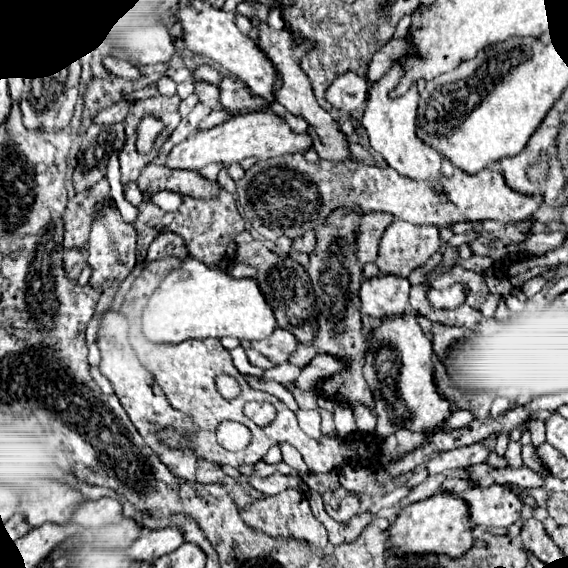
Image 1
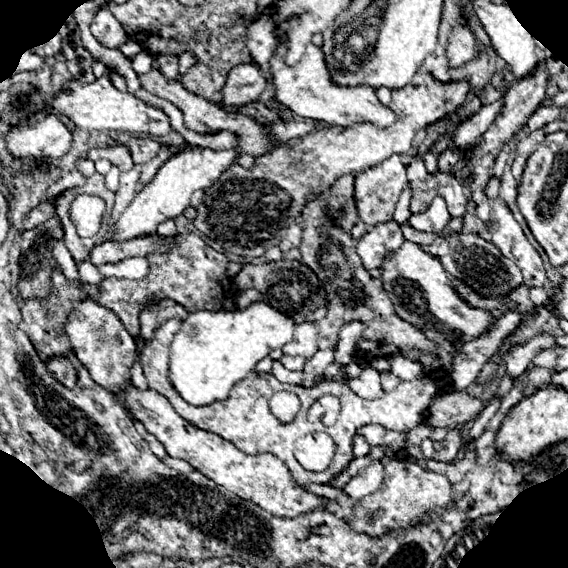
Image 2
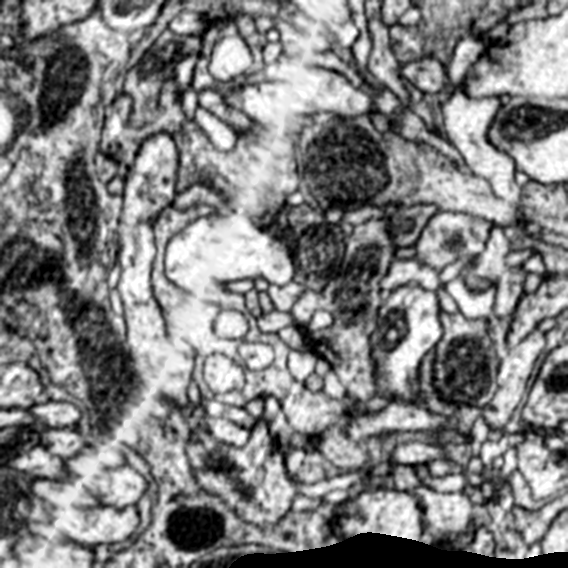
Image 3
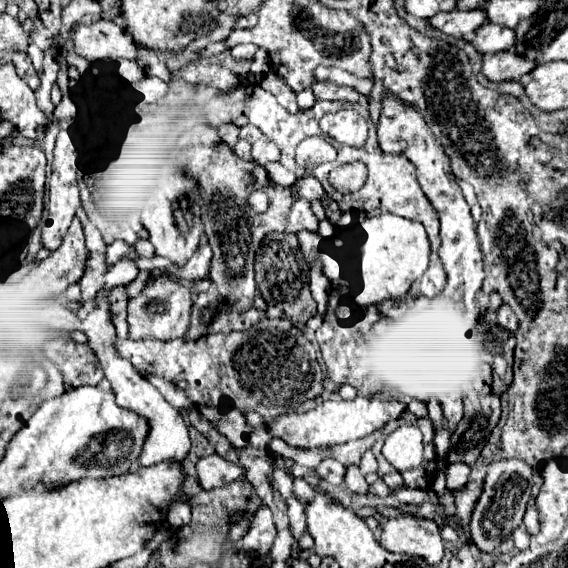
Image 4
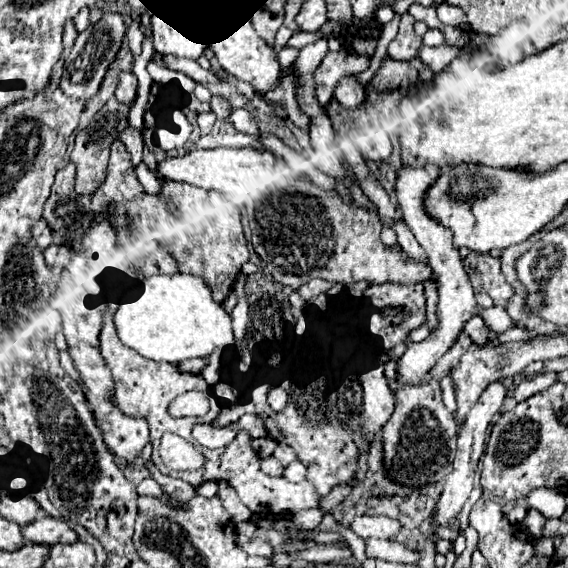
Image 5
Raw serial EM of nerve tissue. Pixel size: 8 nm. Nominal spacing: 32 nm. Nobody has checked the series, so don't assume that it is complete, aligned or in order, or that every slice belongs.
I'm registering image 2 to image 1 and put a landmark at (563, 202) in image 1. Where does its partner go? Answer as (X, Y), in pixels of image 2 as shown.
(493, 65)

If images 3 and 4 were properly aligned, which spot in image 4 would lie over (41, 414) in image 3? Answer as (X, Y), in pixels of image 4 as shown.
(517, 65)

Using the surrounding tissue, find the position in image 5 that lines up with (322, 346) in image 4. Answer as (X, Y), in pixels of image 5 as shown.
(244, 242)

